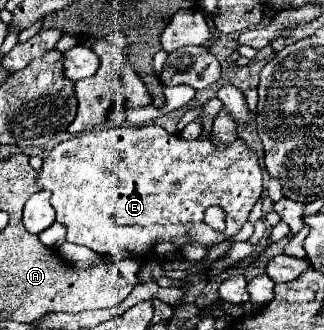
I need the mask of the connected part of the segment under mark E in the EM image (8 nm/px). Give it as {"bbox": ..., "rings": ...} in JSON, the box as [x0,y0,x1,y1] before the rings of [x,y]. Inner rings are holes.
{"bbox":[37,126,261,262],"rings":[[[133,126],[83,132],[67,142],[57,144],[43,160],[37,184],[49,190],[51,206],[57,212],[57,222],[67,228],[67,242],[91,248],[101,256],[123,256],[139,262],[163,260],[181,252],[185,244],[199,242],[213,246],[241,230],[249,212],[261,198],[261,168],[257,154],[237,138],[227,150],[217,150],[213,138],[183,140],[167,134],[159,126]],[[209,206],[219,206],[225,212],[225,230],[217,232],[205,224],[203,216]]]}

